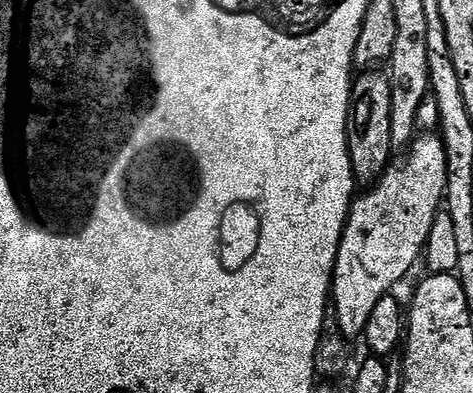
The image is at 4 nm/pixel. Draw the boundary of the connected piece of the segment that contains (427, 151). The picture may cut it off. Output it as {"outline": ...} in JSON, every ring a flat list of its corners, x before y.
{"outline":[[419,135,412,140,409,148,406,150,405,156,407,156,407,161,403,161,398,165,398,163,392,163,388,165,386,171,384,171,382,177,379,178,378,181,374,182,370,186,371,193,367,193,362,197,362,195,356,196,354,200,352,200,351,203,351,213,347,216,347,226,343,229,343,238,341,239,341,247,337,251,337,259,335,260,335,275,331,282,331,301,333,302,333,316,337,319,337,323,340,325,340,329,343,332,344,336,346,336,348,339,354,339,354,337,357,337,357,339,363,337,363,332,365,331,365,327,369,323,369,314,373,312,373,307,377,307,377,303,381,303,381,299,385,296,388,296,392,292,391,288,394,287,395,284,398,283,399,280,402,279,403,276,406,275,407,272,410,271,411,268,414,267,415,264,419,261,419,256,423,253,423,248,427,245,427,240,431,237,431,228,435,225,435,216,438,215,439,209,441,213,441,206,444,204,445,198,447,196,447,152,445,151,445,147,443,146,443,138,439,135]]}

